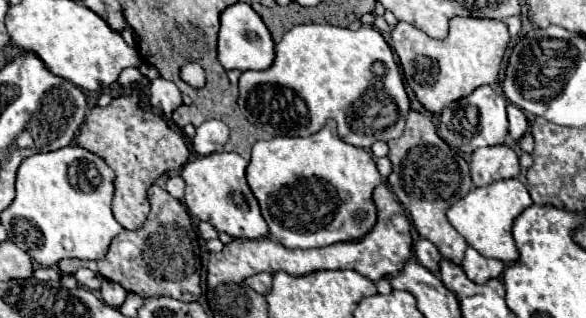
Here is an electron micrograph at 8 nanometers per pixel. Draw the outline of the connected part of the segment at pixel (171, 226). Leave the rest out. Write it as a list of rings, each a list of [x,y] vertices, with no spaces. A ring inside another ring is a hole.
[[[151,185],[147,191],[151,199],[151,213],[143,227],[135,231],[121,231],[113,239],[109,253],[101,261],[81,261],[63,259],[59,269],[73,275],[79,267],[87,267],[109,281],[119,283],[125,291],[137,293],[139,297],[149,295],[169,295],[181,301],[197,301],[203,293],[201,289],[201,249],[199,235],[191,221],[185,201],[171,197],[163,187]]]

